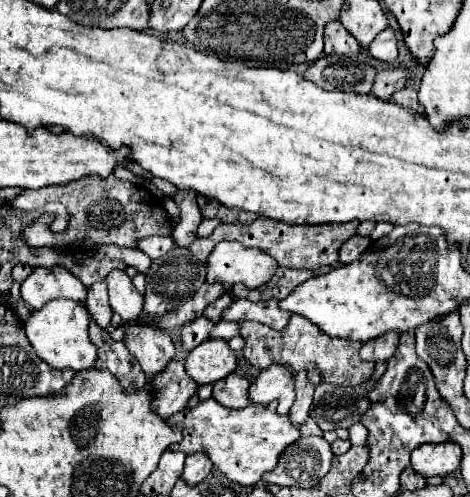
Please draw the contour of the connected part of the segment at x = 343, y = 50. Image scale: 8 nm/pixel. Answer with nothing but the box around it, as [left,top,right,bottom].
[325,19,359,55]

